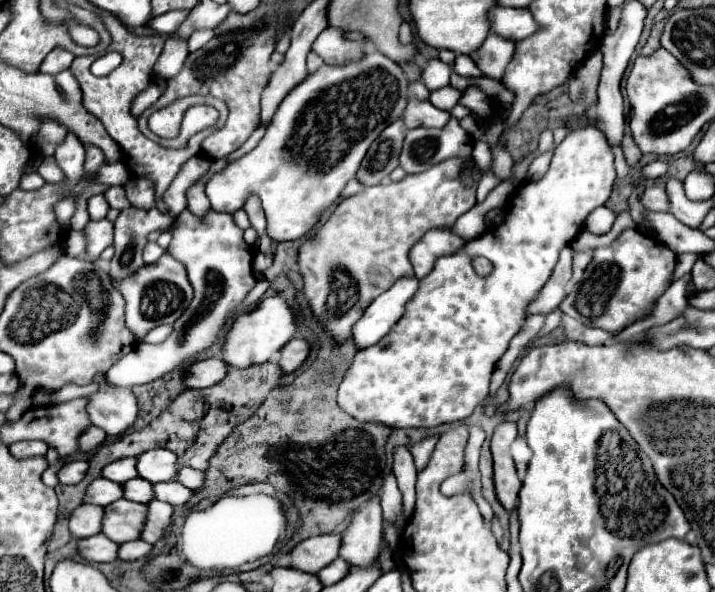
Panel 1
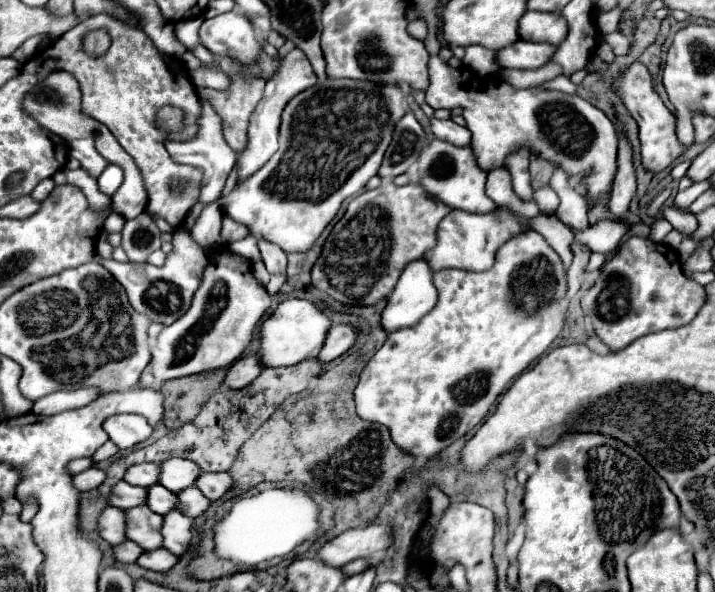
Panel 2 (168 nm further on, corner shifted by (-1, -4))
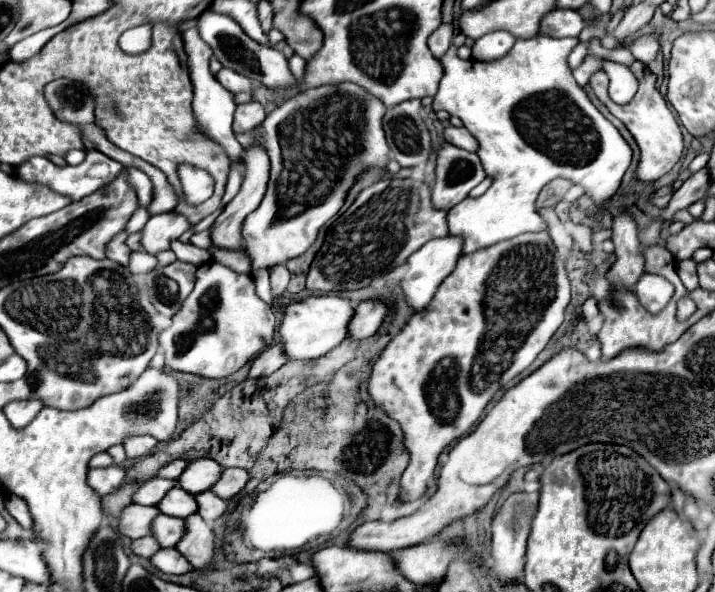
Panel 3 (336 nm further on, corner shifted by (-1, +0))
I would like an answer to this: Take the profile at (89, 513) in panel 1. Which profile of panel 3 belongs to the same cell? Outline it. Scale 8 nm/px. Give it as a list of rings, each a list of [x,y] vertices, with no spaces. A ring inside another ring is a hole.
[[[132,504],[124,508],[124,514],[120,516],[120,534],[136,540],[142,536],[152,534],[152,520],[160,514],[158,506],[140,506]]]

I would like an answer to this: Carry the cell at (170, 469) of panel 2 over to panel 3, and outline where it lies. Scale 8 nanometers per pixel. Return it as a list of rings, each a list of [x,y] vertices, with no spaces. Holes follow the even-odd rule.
[[[210,458],[192,460],[188,464],[188,470],[178,478],[180,488],[188,490],[190,494],[200,494],[204,490],[210,490],[222,476],[222,466]]]

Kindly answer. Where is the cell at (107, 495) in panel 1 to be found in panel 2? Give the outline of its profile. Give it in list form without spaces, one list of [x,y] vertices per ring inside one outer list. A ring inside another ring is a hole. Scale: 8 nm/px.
[[[118,482],[110,494],[108,494],[108,504],[116,506],[116,508],[134,508],[140,504],[146,504],[146,488],[140,486],[130,486],[128,482]]]

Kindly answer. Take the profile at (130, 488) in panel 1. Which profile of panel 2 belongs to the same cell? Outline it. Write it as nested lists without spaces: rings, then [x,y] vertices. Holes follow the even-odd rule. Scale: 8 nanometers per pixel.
[[[154,484],[148,488],[146,504],[152,512],[164,516],[168,510],[176,508],[176,494],[172,494],[170,490],[164,490],[164,486],[160,486],[160,484]]]

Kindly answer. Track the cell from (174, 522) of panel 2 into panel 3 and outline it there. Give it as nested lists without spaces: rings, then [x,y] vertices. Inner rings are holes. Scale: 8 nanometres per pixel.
[[[192,514],[192,518],[186,518],[186,522],[188,522],[188,530],[180,546],[176,548],[196,570],[208,570],[216,554],[214,532],[198,514]]]

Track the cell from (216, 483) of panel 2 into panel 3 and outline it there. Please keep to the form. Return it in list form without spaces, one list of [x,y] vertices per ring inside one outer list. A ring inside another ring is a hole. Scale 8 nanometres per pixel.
[[[226,468],[220,482],[216,484],[216,488],[212,488],[212,492],[220,494],[224,500],[230,500],[246,486],[248,480],[250,480],[250,476],[248,476],[246,470],[242,470],[242,468]]]

